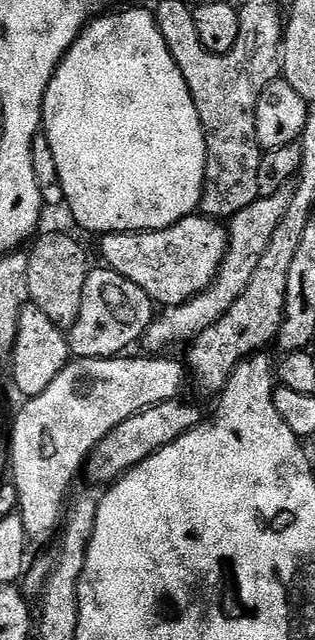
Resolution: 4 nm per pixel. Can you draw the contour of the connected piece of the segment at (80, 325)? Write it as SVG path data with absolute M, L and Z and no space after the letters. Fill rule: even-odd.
M107 268L89 269L86 288L82 292L82 308L76 322L67 331L68 348L73 359L77 358L114 358L123 355L132 345L139 343L144 331L154 317L154 300L130 284L126 276Z

